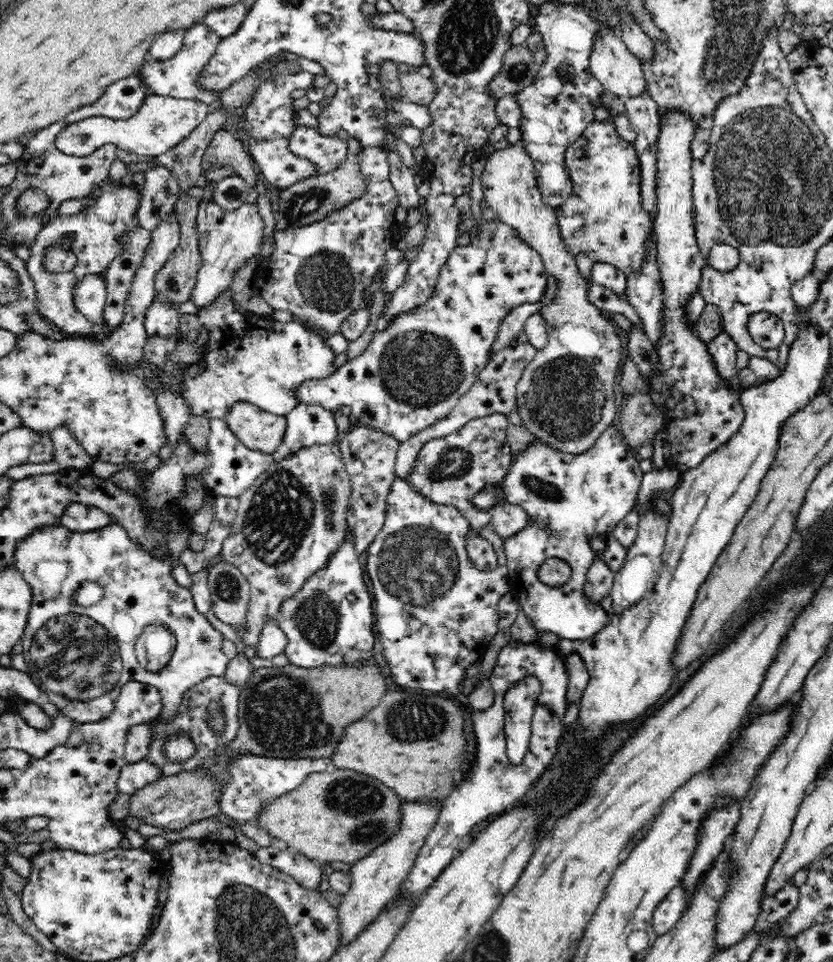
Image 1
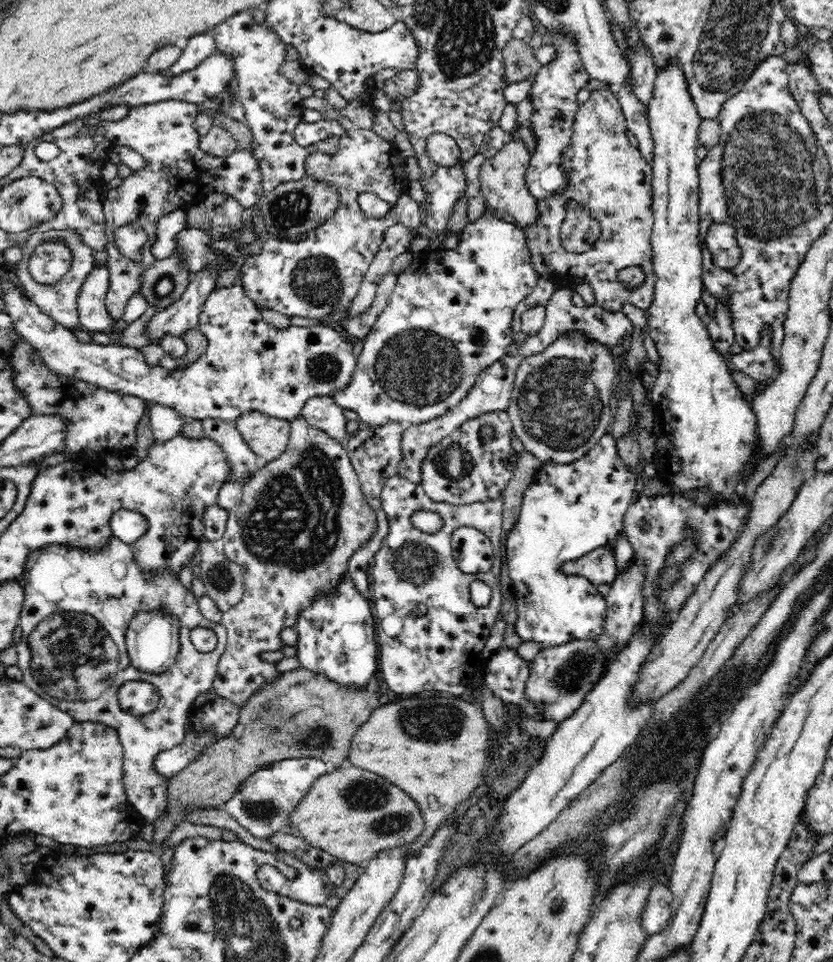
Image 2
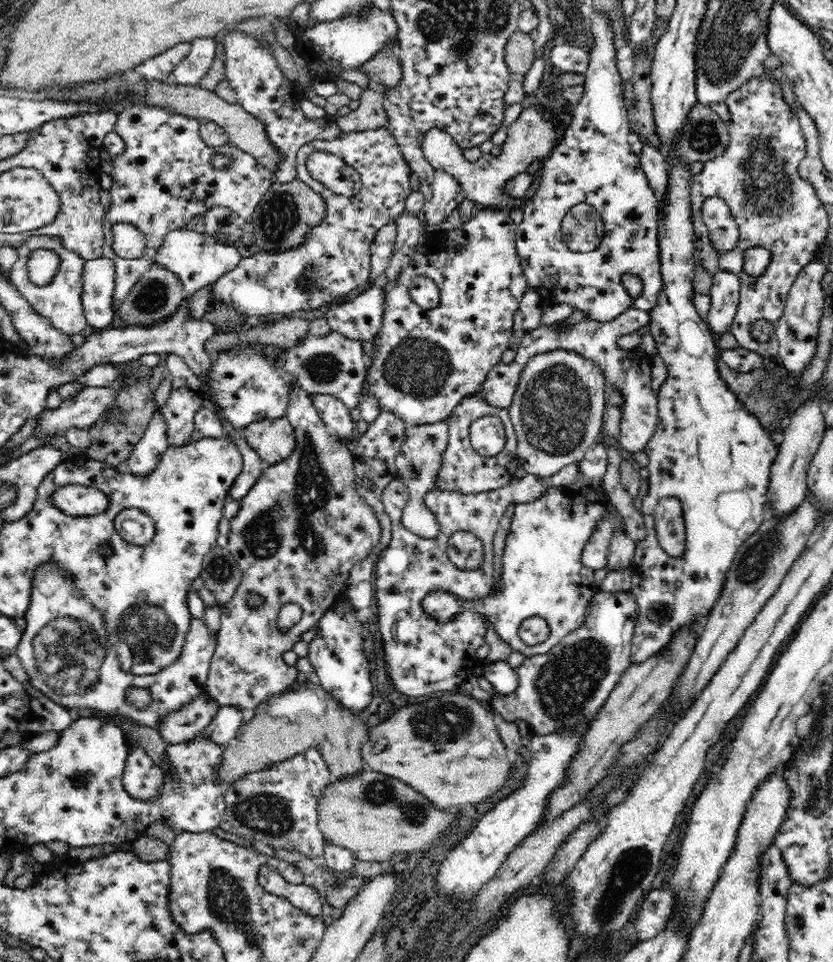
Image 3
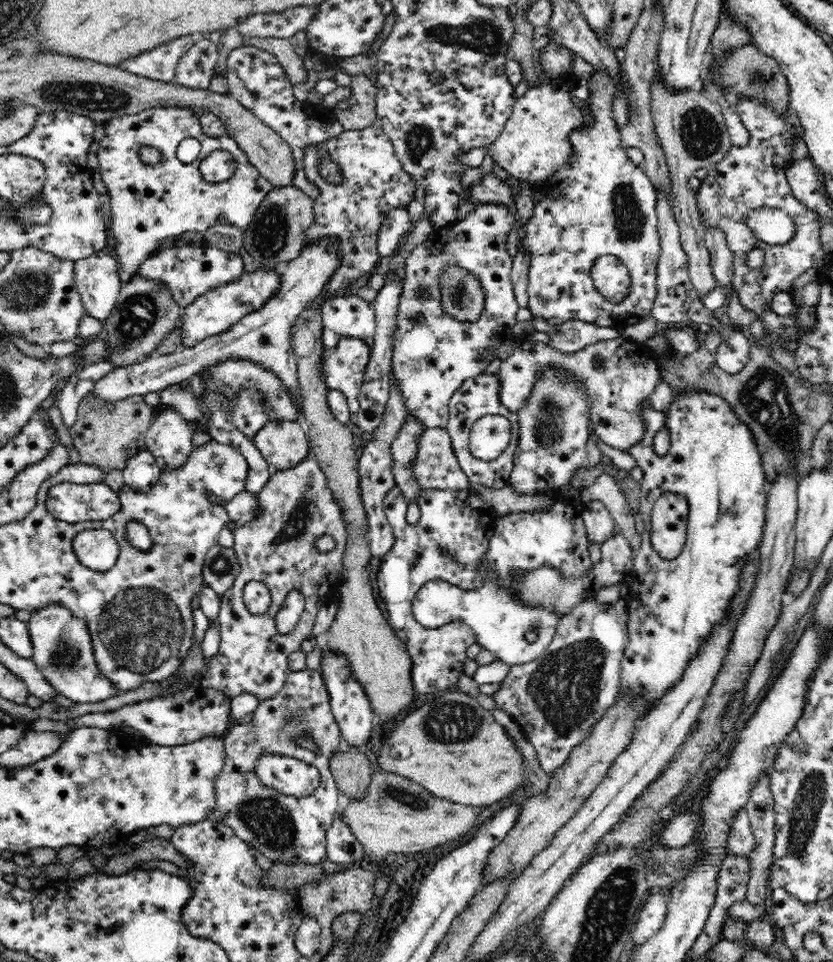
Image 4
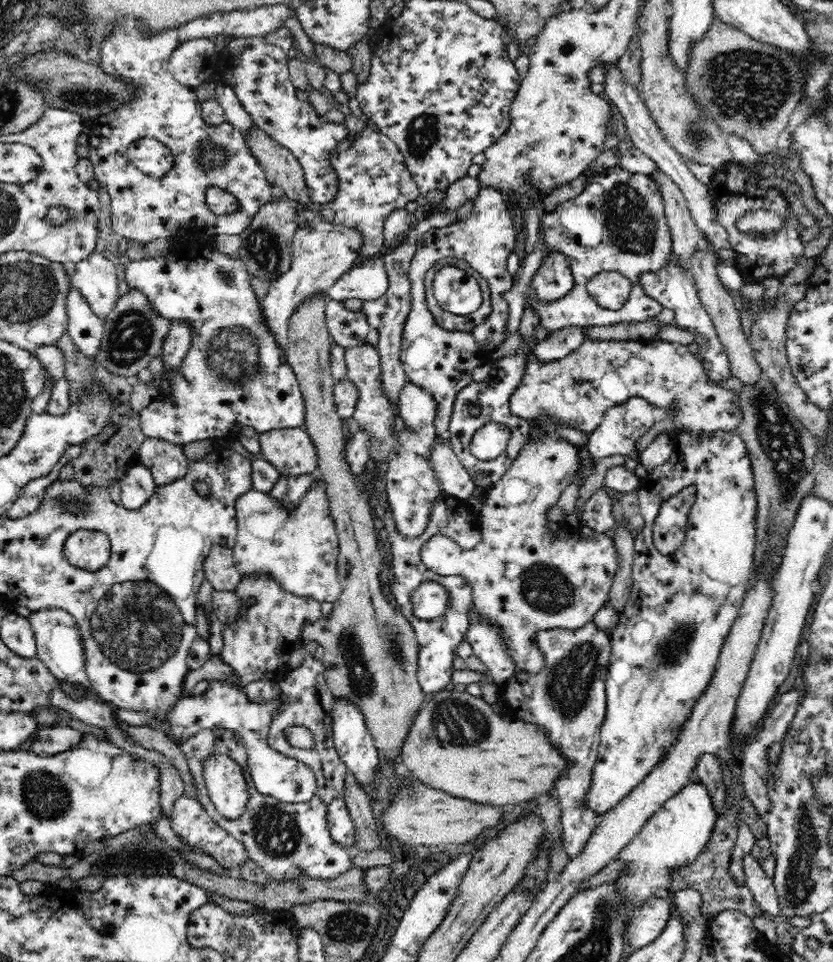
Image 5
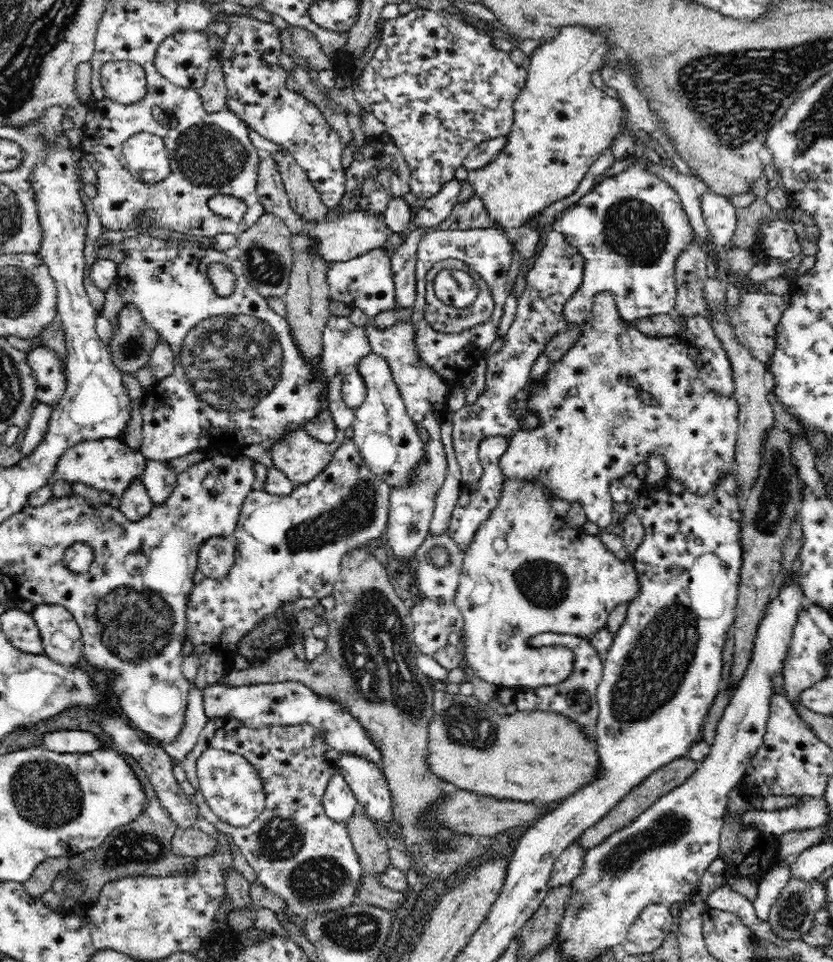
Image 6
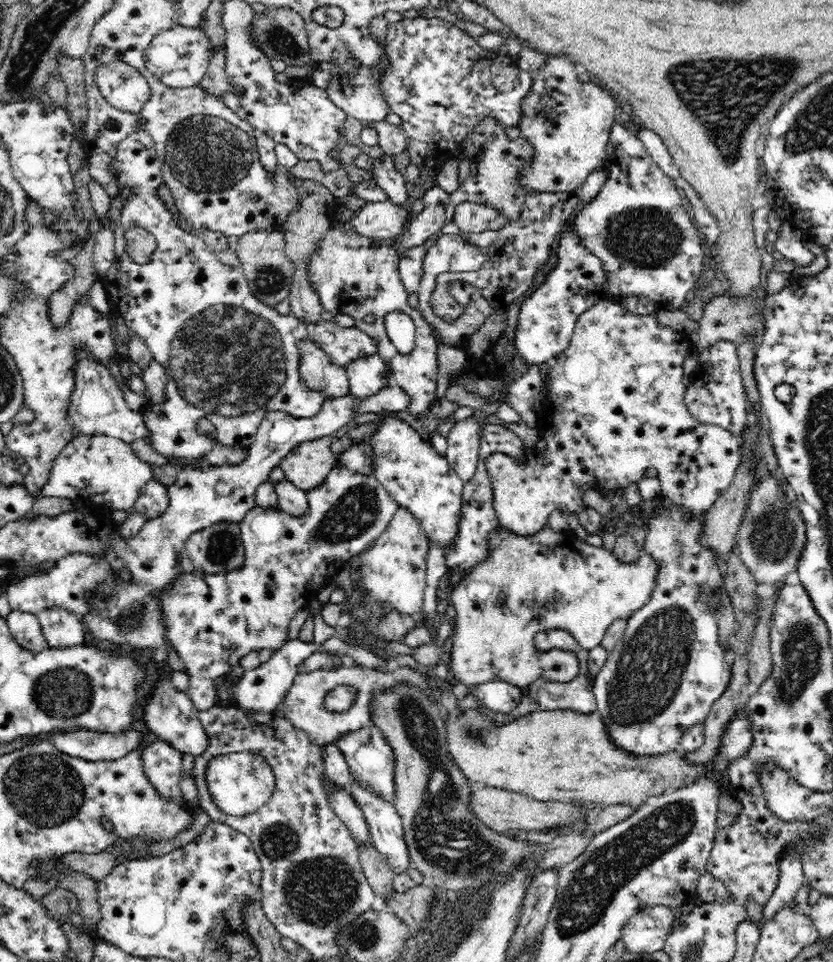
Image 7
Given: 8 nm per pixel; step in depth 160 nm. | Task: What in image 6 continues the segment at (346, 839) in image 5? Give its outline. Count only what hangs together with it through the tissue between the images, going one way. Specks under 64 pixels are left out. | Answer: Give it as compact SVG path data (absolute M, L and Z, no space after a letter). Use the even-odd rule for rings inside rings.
M336 772L328 782L323 796L323 807L332 820L342 823L346 823L356 812L358 807L356 797L346 779L339 772Z

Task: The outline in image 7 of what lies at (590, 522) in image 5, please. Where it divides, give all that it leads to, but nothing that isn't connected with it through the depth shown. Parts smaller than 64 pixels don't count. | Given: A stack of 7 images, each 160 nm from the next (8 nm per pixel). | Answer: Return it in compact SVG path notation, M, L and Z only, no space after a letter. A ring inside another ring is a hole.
M600 300L597 304L588 308L586 312L580 314L575 322L575 329L569 345L553 361L553 367L551 367L549 374L551 379L549 390L545 400L542 402L544 410L542 413L537 414L537 424L534 433L535 437L539 437L546 442L546 450L542 453L536 453L532 447L527 447L529 453L524 460L516 460L516 458L509 458L504 453L496 452L486 458L486 470L488 475L490 475L490 481L492 481L493 506L499 524L516 535L529 537L542 530L542 527L548 522L549 514L554 510L564 509L564 511L579 514L586 509L587 505L583 502L582 495L580 495L584 488L591 488L601 493L608 490L624 489L632 482L638 483L638 480L644 476L644 471L648 468L656 468L658 471L657 477L661 484L660 495L664 496L672 505L678 507L681 516L687 522L692 522L692 518L703 516L716 503L716 500L720 499L720 495L731 487L741 463L742 452L741 443L737 440L736 435L729 434L722 427L713 426L713 424L698 423L688 411L688 407L684 402L684 395L688 388L684 385L683 364L685 358L694 352L696 352L696 348L688 333L674 331L664 324L660 325L658 317L654 314L633 313L617 303L616 300Z

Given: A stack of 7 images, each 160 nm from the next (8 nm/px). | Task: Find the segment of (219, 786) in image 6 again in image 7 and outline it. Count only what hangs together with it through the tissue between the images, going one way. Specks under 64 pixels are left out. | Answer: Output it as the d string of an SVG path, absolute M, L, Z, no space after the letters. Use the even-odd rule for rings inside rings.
M260 755L223 757L208 764L205 782L213 804L228 816L241 816L255 812L266 804L275 789L272 767Z

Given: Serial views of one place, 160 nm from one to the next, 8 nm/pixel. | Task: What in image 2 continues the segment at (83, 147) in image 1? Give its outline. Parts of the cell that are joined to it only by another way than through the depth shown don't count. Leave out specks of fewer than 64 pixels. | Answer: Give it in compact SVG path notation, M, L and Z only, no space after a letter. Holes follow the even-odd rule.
M160 100L134 106L122 120L102 121L88 130L89 135L97 131L113 144L135 150L144 162L143 167L132 169L133 173L124 178L119 187L109 189L103 198L105 233L108 240L105 266L110 274L105 306L115 321L124 314L132 295L140 290L144 272L157 261L152 245L159 240L159 221L164 216L176 210L186 210L197 202L204 202L205 196L214 191L232 195L244 208L251 209L264 195L259 159L250 149L239 147L228 156L214 157L200 148L200 136L194 124L200 114L199 108L194 102L185 100ZM128 224L142 226L148 236L140 262L129 260L115 244L115 231Z

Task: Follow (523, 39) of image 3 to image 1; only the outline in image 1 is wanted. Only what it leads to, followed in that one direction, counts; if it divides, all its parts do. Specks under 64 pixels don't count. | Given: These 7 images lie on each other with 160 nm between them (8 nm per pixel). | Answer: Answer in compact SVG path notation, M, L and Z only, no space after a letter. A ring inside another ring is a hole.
M526 44L509 48L503 56L503 66L491 80L490 93L496 99L506 94L516 94L532 84L540 70L534 53Z

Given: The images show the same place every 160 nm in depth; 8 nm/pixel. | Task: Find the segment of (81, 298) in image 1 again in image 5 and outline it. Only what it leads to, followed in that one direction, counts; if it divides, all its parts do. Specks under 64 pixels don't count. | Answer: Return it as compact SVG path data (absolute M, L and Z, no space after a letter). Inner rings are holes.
M95 252L88 256L87 260L76 263L70 281L86 299L96 316L105 319L119 300L120 277L115 265Z

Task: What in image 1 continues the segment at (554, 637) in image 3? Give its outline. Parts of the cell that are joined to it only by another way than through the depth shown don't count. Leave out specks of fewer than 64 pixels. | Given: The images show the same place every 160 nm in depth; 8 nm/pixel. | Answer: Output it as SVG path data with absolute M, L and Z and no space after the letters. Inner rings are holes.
M610 425L595 440L592 448L580 454L551 450L544 443L535 440L528 449L524 449L519 455L513 455L513 462L503 484L498 488L486 488L476 494L475 504L481 508L490 508L492 504L503 500L510 505L519 505L528 514L529 523L505 540L505 557L520 608L530 617L532 625L538 631L549 632L560 639L584 640L598 634L607 626L611 615L606 613L600 601L592 601L584 592L587 572L596 558L592 540L612 532L636 506L642 477L639 459L626 446L619 430ZM551 558L559 558L571 566L571 576L562 585L544 584L539 579L542 563Z

